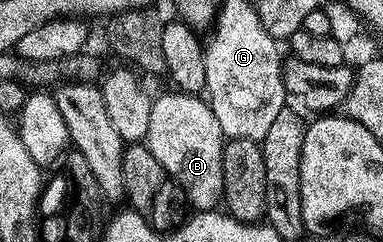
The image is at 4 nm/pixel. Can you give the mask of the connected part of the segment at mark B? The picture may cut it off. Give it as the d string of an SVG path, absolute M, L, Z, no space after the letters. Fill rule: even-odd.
M181 91L169 92L155 96L150 102L152 116L148 118L148 135L144 144L156 159L156 163L160 163L160 167L164 167L166 174L182 189L187 202L195 210L217 210L224 191L224 138L220 123L216 123L216 115L212 115L209 104L201 96Z

